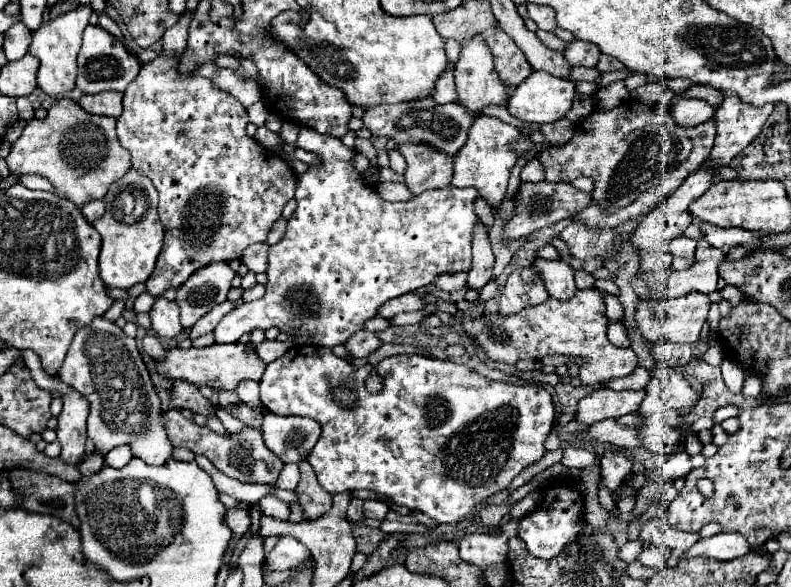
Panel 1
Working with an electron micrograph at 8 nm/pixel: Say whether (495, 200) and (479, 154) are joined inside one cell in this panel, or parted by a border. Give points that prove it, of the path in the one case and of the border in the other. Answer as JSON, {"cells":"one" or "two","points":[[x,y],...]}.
{"cells":"one","points":[[491,188],[497,176]]}

